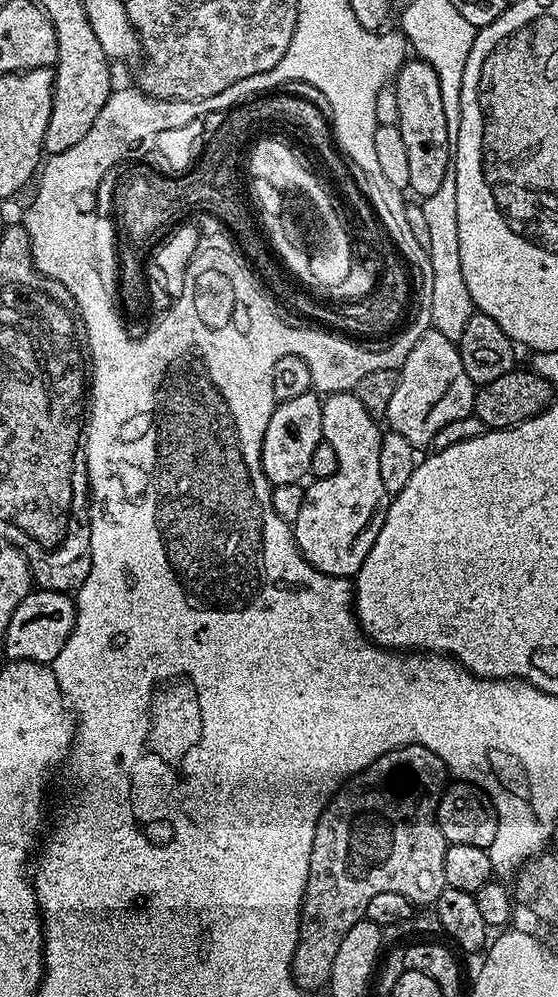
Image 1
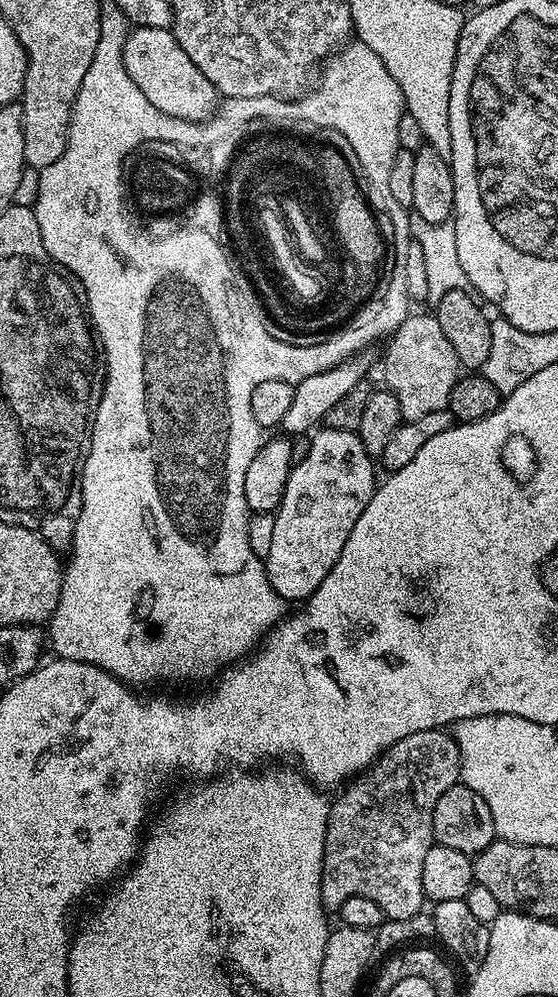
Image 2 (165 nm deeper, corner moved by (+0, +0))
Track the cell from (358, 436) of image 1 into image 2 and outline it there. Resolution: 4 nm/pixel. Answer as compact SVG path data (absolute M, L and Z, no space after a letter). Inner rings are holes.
M322 432L321 436L311 437L308 457L301 464L300 461L293 463L280 507L271 517L272 533L268 536L268 556L266 552L264 568L268 571L270 586L274 586L276 593L286 602L303 602L315 594L318 586L322 586L322 578L326 578L334 562L338 562L342 546L346 546L346 538L350 538L350 530L354 530L354 522L362 518L362 510L366 510L378 487L376 472L372 469L373 457L369 456L366 446L362 446L356 432Z

